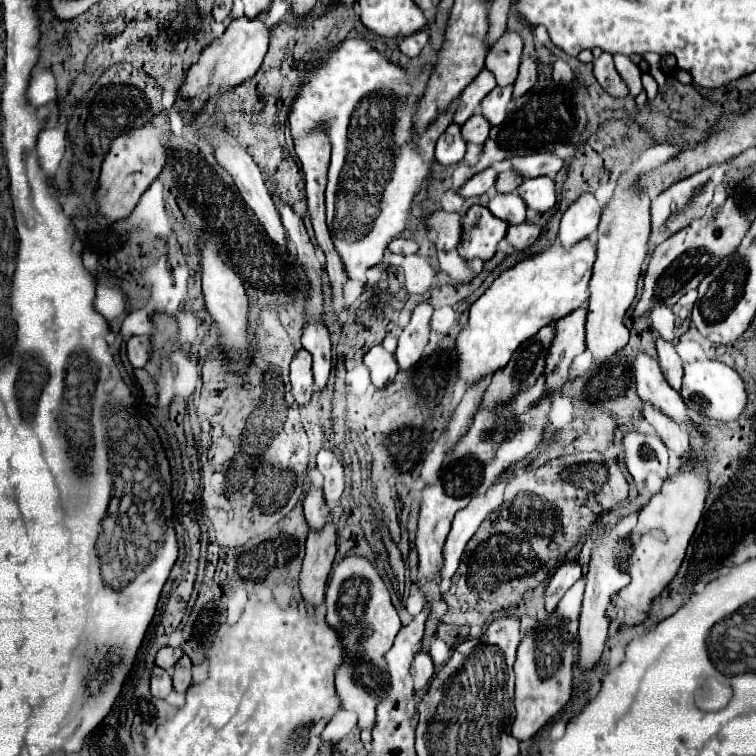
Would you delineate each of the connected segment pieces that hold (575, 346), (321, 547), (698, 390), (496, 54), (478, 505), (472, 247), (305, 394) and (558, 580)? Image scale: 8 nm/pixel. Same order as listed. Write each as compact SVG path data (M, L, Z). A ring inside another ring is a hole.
M581 307L557 321L557 335L549 349L545 375L549 387L561 387L567 381L571 361L585 351L585 321L587 309Z
M331 519L325 523L323 529L309 531L299 589L303 593L303 599L315 607L319 607L325 599L327 577L337 551L335 543L337 543L337 527Z
M711 359L685 363L685 387L681 389L681 397L689 409L723 423L737 419L737 415L743 411L747 403L747 393L743 389L743 381L737 375L737 371L721 361Z
M505 31L501 39L489 49L485 67L497 75L497 85L511 85L519 75L519 61L523 39L515 31Z
M507 479L497 481L483 497L473 499L473 503L469 503L469 507L461 509L455 515L449 537L443 547L443 561L441 561L441 569L439 569L439 587L441 589L449 589L451 577L457 571L463 549L465 549L467 541L475 535L481 521L489 515L489 511L497 509L503 503L505 485L507 485Z
M473 205L463 219L461 245L457 247L459 255L465 259L491 259L497 251L499 241L505 237L507 227L509 223L497 219L487 207Z
M301 349L291 361L291 387L293 397L299 405L307 405L313 395L313 373L311 373L311 355Z
M565 561L557 567L553 579L547 585L547 593L545 593L545 609L553 611L557 607L557 603L561 601L561 597L567 593L567 589L581 577L581 565L579 561Z

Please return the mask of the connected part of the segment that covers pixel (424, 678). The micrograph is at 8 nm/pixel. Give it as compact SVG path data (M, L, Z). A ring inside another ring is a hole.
M419 651L411 663L411 675L415 679L415 691L423 691L429 685L429 679L435 675L435 665L427 651Z

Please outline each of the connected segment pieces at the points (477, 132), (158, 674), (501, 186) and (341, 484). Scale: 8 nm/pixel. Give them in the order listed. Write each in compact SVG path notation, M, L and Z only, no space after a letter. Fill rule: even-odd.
M475 113L463 127L461 127L461 133L465 135L465 139L469 143L479 143L483 145L487 139L489 139L489 129L491 129L491 123L481 115L481 113Z
M153 667L153 673L151 673L151 695L165 699L171 691L173 691L173 685L171 685L169 673L165 669L161 669L161 667Z
M507 169L507 171L499 173L497 183L495 183L495 189L497 189L499 193L511 193L511 191L515 191L515 189L523 183L523 179L525 179L525 177L521 177L515 169Z
M325 445L317 453L317 469L323 473L323 493L329 507L335 507L335 503L341 499L341 493L345 489L345 469L341 459Z

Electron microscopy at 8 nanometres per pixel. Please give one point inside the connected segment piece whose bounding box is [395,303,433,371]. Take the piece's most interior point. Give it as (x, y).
(415, 336)

